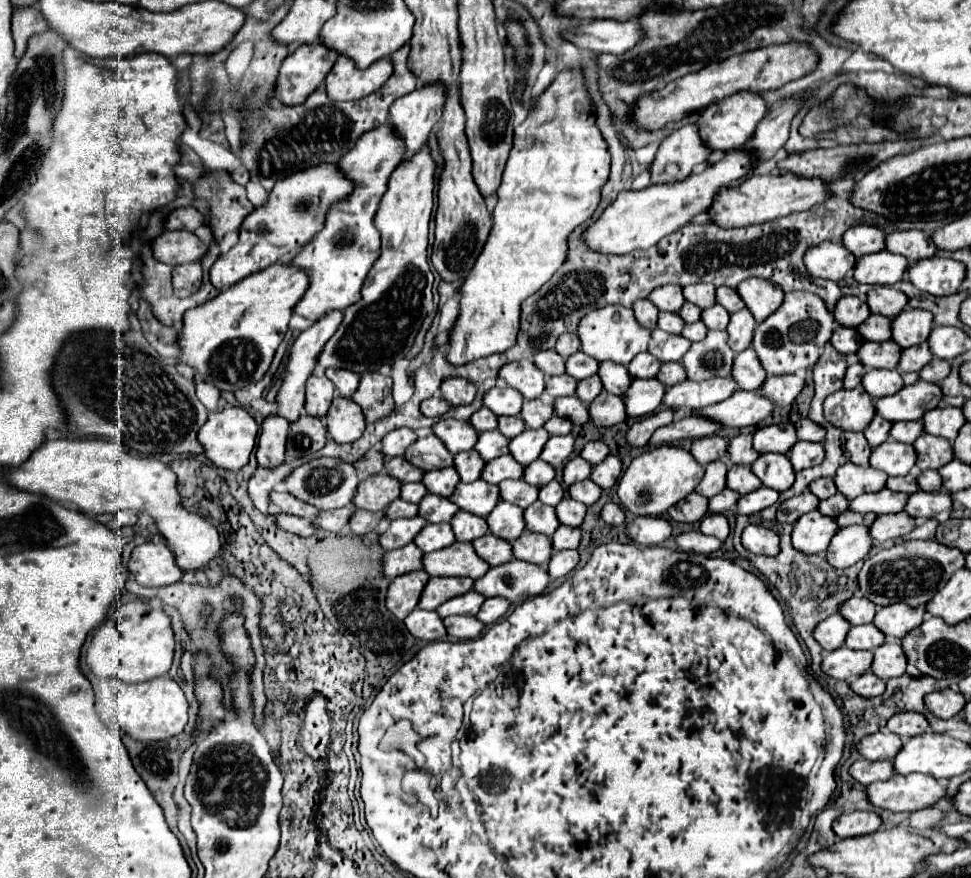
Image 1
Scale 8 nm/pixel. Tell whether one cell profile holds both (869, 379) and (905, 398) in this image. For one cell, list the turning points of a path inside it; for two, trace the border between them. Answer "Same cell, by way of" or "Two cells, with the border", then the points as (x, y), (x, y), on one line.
Two cells, with the border (875, 399), (894, 395), (894, 393), (897, 393), (905, 386)

